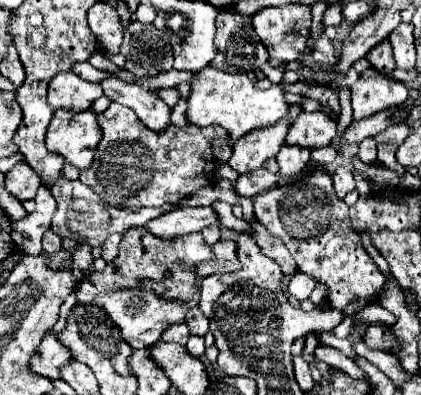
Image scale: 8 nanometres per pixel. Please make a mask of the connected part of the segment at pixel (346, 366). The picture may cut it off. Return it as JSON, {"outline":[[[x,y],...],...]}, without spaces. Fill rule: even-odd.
{"outline":[[[318,345],[316,351],[314,351],[314,355],[316,355],[320,361],[324,361],[326,365],[330,365],[330,367],[338,367],[338,369],[346,371],[346,373],[352,375],[352,377],[362,377],[362,375],[366,375],[360,367],[354,365],[354,361],[352,361],[350,357],[346,357],[344,353],[340,353],[340,351],[334,349],[334,347]]]}

